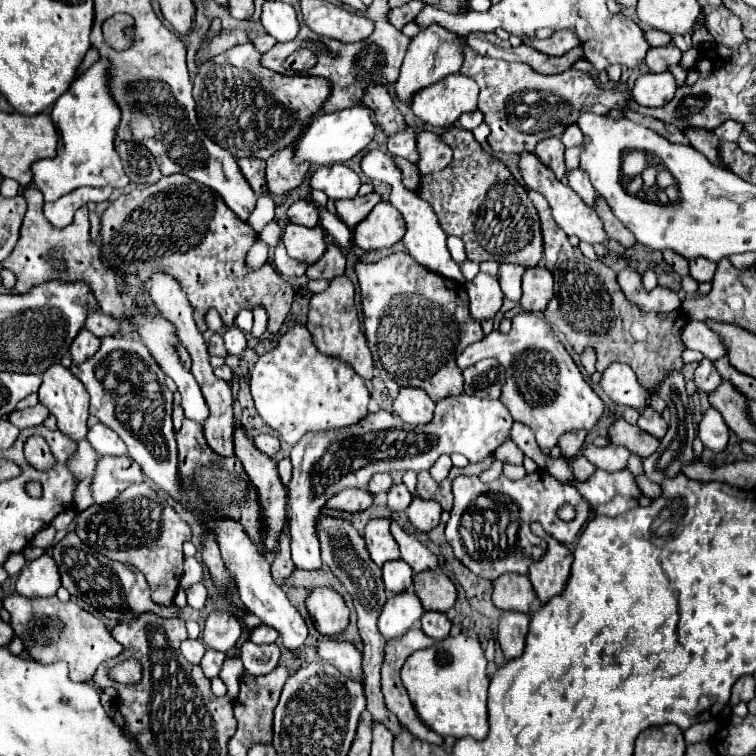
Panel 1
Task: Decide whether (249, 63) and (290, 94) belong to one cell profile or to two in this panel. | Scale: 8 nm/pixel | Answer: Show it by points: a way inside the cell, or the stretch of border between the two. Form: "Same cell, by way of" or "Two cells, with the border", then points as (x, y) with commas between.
Same cell, by way of (267, 84)

